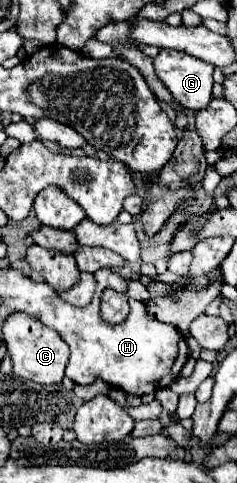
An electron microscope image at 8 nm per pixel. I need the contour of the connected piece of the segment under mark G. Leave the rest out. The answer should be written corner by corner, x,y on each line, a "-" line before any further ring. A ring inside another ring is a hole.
160,50
160,54
154,58
154,68
156,68
158,78
164,82
164,86
170,90
170,94
182,108
196,112
208,106
208,102
212,100
212,84
214,84
212,64
192,58
188,54
180,54
178,50

